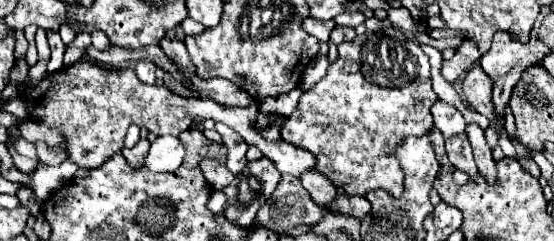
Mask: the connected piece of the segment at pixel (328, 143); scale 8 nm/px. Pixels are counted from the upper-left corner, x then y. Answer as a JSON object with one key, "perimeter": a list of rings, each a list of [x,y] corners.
{"perimeter":[[[400,28],[366,32],[338,46],[338,60],[330,64],[328,74],[312,90],[300,96],[296,110],[282,128],[282,140],[312,152],[318,160],[318,172],[348,196],[364,196],[374,188],[384,188],[394,196],[402,196],[402,172],[394,158],[396,146],[406,136],[422,136],[434,126],[430,106],[436,100],[438,96],[430,84],[430,62],[416,38]]]}

